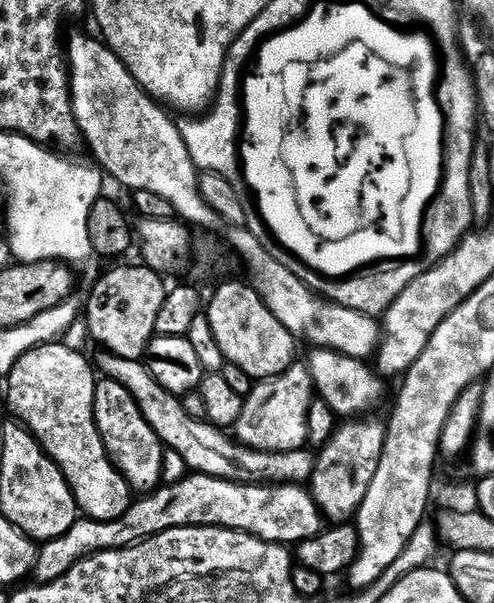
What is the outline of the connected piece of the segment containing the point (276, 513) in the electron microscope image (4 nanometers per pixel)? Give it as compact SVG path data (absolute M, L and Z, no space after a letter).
M189 473L185 475L184 479L177 483L170 483L167 485L161 485L156 488L155 491L145 494L143 497L137 498L133 502L129 511L124 514L123 519L111 519L110 522L98 521L97 519L90 519L87 517L77 518L76 524L73 525L66 533L62 533L62 537L57 539L47 540L39 548L36 557L36 566L34 568L34 575L37 580L47 581L49 579L56 579L60 575L64 575L80 559L83 559L85 555L91 555L98 551L111 551L114 547L127 547L141 539L149 539L152 535L162 533L166 529L174 529L175 527L225 527L226 529L234 529L235 531L244 531L247 535L253 535L259 539L265 539L267 543L278 543L281 545L299 545L303 539L309 539L315 535L320 534L325 530L326 520L319 507L316 506L316 502L312 500L312 492L307 486L297 485L295 483L271 483L269 481L237 481L234 479L219 479L213 475L201 475L199 473Z

